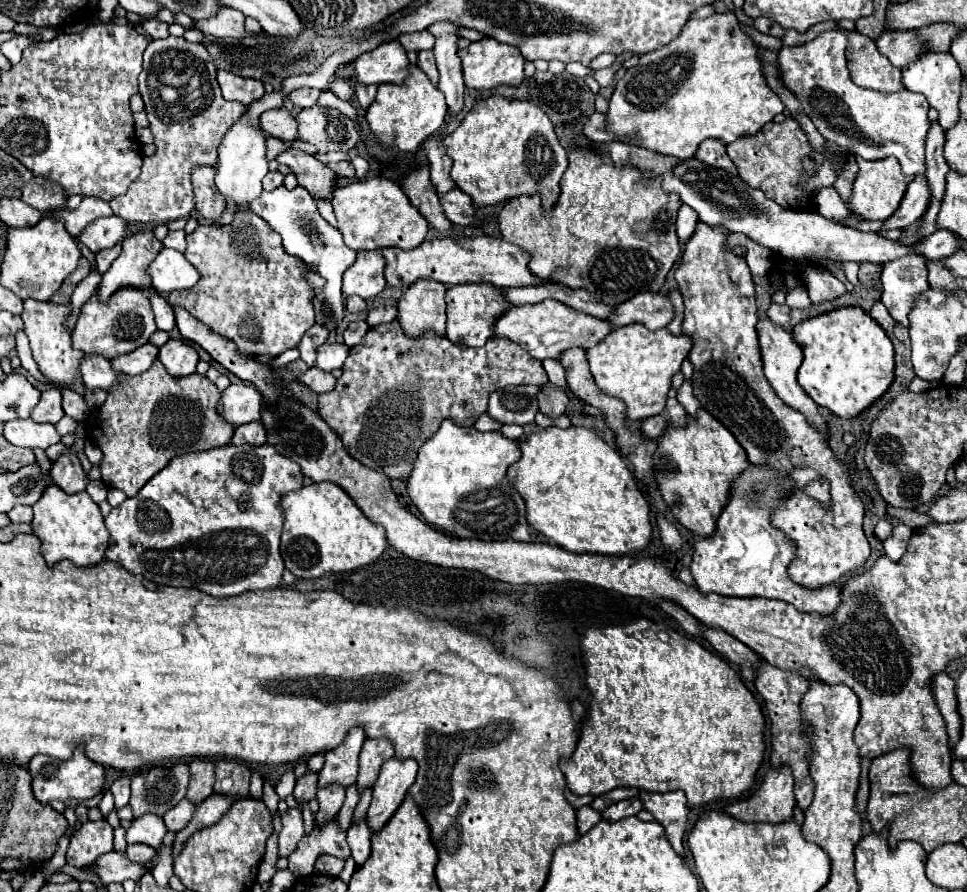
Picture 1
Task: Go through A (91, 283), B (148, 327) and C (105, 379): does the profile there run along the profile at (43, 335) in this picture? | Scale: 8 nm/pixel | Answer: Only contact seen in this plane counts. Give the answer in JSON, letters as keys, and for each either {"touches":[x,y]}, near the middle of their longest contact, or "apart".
{"A":{"touches":[69,317]},"B":{"touches":[75,347]},"C":{"touches":[78,367]}}

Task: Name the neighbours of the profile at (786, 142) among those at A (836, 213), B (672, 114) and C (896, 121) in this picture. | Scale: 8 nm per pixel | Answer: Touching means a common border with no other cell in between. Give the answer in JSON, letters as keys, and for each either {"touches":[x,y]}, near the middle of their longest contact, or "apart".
{"A":{"touches":[818,193]},"B":{"touches":[750,134]},"C":{"touches":[841,146]}}

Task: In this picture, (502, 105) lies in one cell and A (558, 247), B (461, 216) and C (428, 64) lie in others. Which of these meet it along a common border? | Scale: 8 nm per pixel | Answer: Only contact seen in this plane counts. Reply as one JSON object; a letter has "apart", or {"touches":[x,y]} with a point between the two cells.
{"A":{"touches":[539,195]},"B":{"touches":[468,195]},"C":"apart"}

